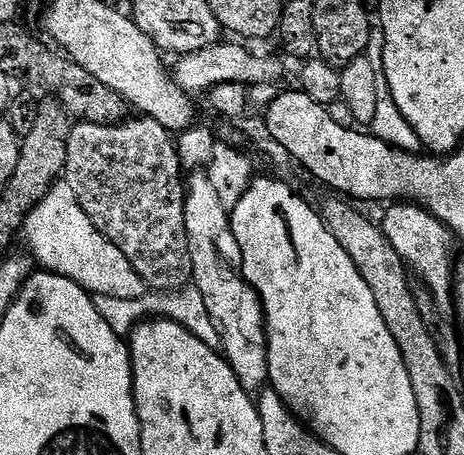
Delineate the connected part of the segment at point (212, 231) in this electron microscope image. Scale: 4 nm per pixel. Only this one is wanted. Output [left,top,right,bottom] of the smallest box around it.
[186,175,270,395]

